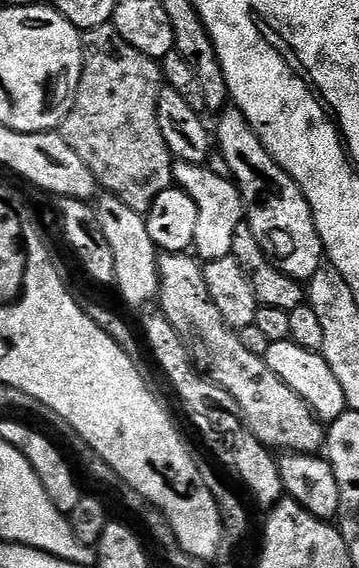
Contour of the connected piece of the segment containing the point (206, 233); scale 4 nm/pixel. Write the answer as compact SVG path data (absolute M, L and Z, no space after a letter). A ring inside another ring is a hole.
M179 161L173 163L173 181L187 192L187 196L191 196L191 200L195 200L195 208L199 208L199 221L195 223L195 240L192 244L196 257L205 262L230 257L235 244L235 228L243 225L245 216L245 204L241 201L236 182L215 176L208 165L196 166Z

